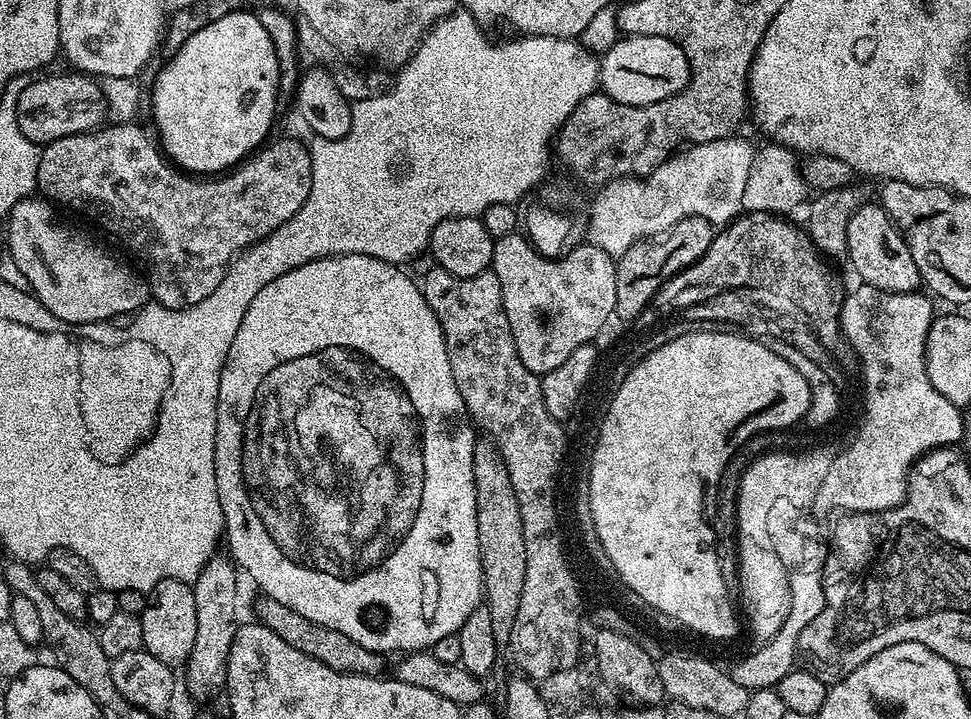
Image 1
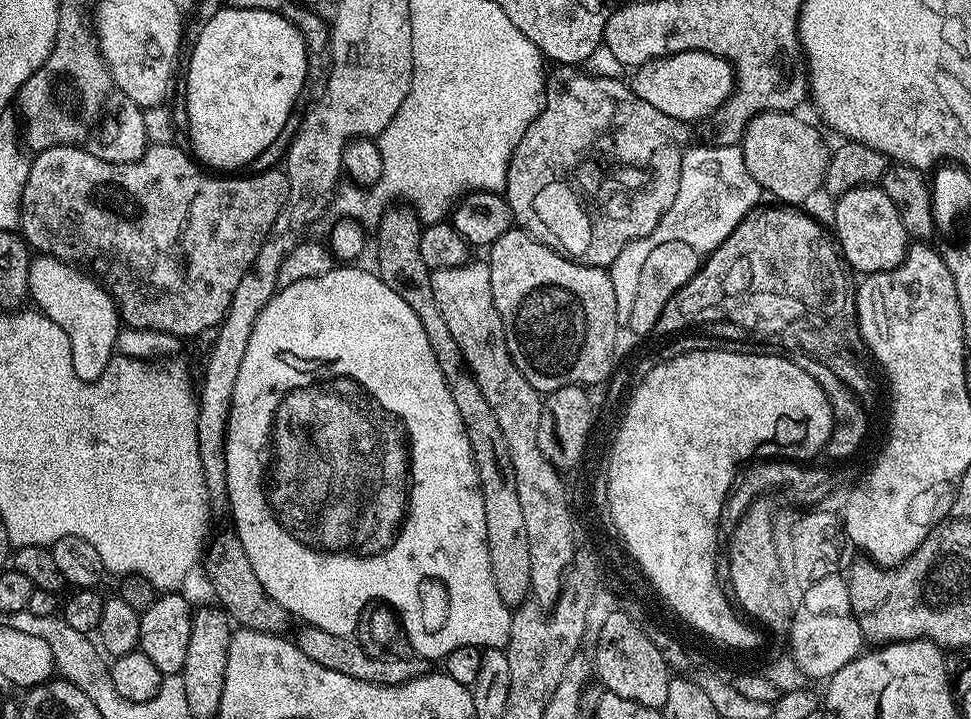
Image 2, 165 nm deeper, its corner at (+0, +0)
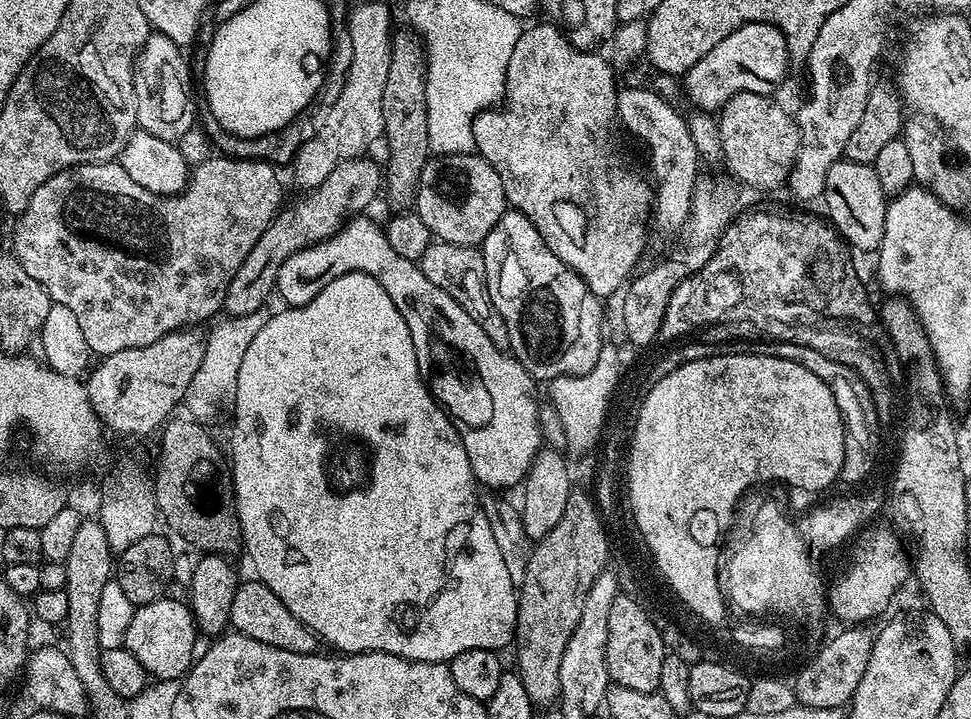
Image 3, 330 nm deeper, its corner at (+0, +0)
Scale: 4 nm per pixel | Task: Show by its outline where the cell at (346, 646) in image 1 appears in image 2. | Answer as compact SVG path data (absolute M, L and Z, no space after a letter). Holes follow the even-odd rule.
M233 546L233 548L214 549L212 552L212 561L208 564L208 576L212 579L212 588L216 591L217 598L220 599L217 600L219 607L223 608L237 625L253 628L259 632L284 634L287 633L287 628L294 623L293 617L289 612L274 598L270 598L268 591L258 582L258 578L254 574L254 566L250 566L248 551L244 548Z

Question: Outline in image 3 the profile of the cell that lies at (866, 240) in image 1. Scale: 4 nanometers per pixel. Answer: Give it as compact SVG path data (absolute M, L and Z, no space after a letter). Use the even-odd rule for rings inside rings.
M841 158L834 162L834 166L830 166L822 203L828 207L826 216L832 227L844 237L844 243L853 249L861 248L869 254L879 249L886 226L888 202L889 197L884 195L882 182L878 182L878 174L873 165Z

